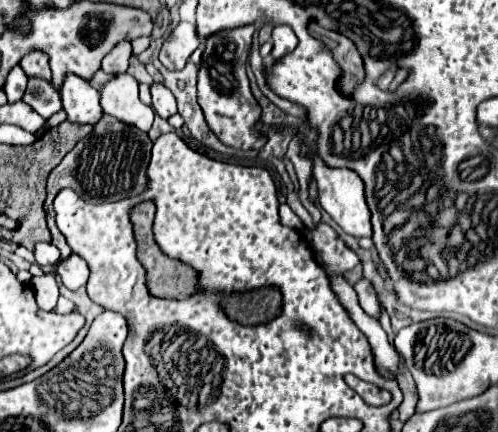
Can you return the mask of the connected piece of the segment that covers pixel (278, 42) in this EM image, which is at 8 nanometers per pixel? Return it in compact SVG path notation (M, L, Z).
M281 24L281 26L273 28L273 50L271 50L271 58L273 60L283 58L295 46L297 46L297 38L293 36L293 30L289 26Z

